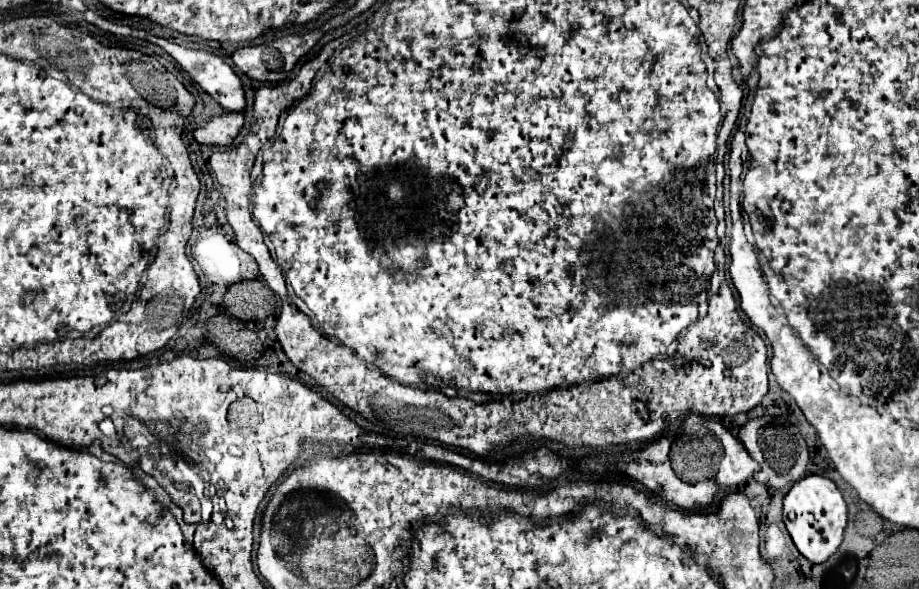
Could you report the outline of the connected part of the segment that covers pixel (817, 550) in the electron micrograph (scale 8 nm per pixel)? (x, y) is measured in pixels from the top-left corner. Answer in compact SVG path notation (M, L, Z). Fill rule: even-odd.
M818 474L806 476L800 482L796 482L784 496L784 524L788 528L788 534L792 536L798 552L812 564L822 564L838 550L846 522L848 522L846 502L836 484L826 476ZM788 512L794 512L796 520L788 520Z

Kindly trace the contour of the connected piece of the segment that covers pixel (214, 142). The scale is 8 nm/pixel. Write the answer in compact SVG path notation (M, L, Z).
M224 114L206 122L202 128L194 130L194 138L204 146L228 146L240 134L244 126L242 114Z

